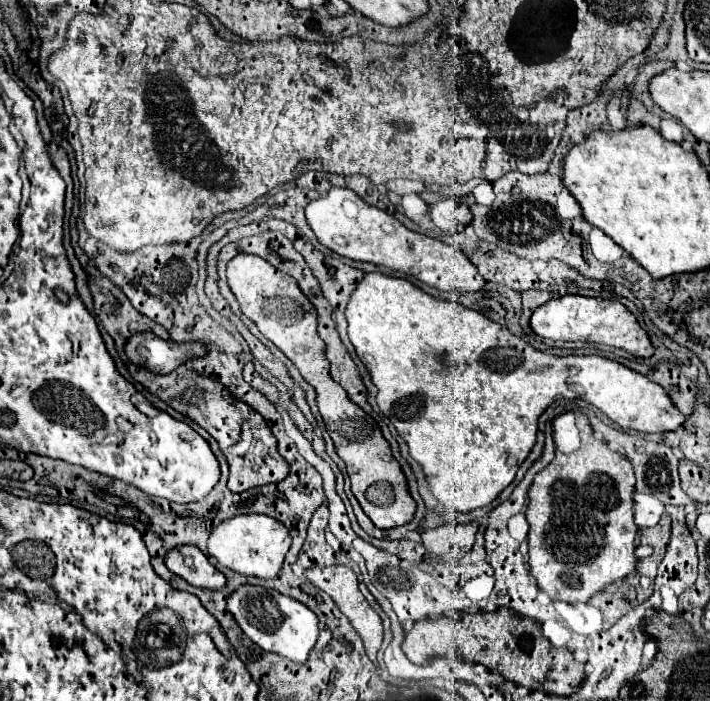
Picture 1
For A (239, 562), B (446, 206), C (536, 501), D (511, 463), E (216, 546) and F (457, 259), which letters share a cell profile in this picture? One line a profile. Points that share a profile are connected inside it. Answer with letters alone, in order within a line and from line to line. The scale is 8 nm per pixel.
A E
B
C
D
F

